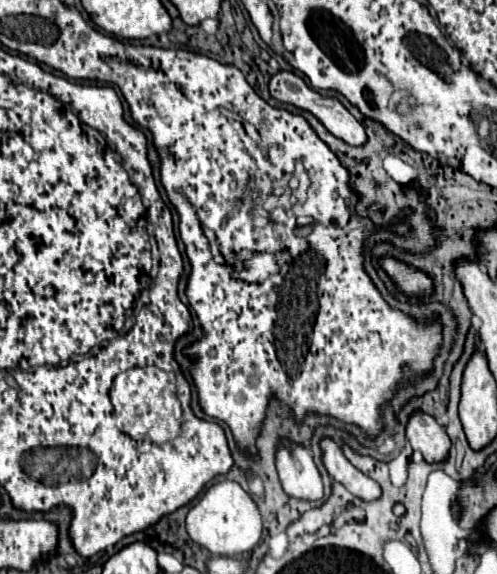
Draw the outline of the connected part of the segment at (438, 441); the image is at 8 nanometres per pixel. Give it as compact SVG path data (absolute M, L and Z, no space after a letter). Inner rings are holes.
M416 412L406 428L406 438L414 452L418 452L428 464L438 464L448 458L450 438L446 430L428 414Z

